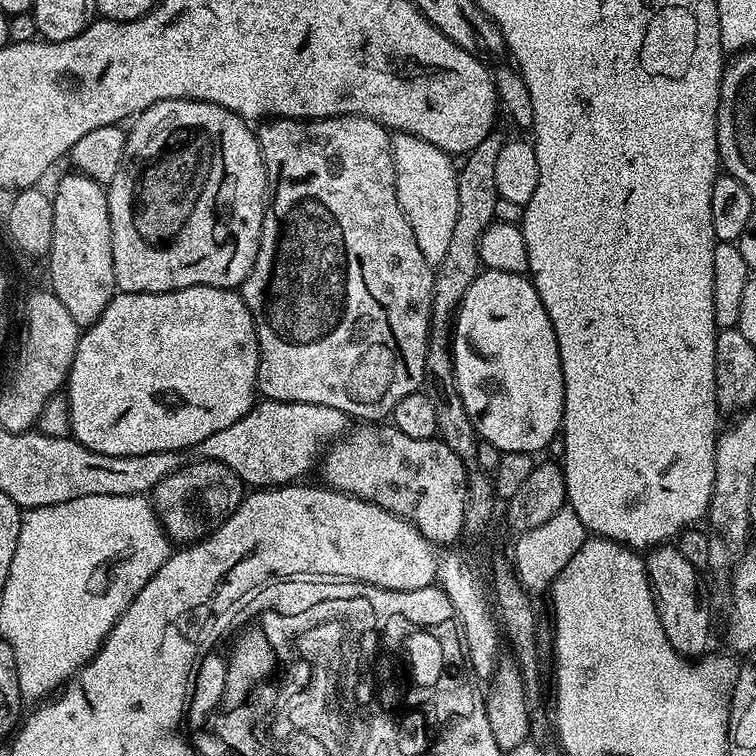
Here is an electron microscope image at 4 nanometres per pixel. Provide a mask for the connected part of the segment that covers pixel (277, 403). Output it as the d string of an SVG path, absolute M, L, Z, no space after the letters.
M261 399L246 415L238 418L234 426L226 426L226 430L218 430L218 434L210 434L201 444L196 445L197 457L225 464L239 480L256 490L273 486L287 486L299 481L329 448L333 447L349 431L350 417L342 410L334 410L334 406L318 406L302 402L282 402L281 400Z

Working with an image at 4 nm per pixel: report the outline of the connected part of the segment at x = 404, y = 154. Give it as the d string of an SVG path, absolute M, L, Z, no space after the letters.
M409 132L392 136L392 161L396 171L398 202L414 230L418 250L428 264L440 264L453 237L454 222L458 215L457 169L452 168L453 157L438 146Z

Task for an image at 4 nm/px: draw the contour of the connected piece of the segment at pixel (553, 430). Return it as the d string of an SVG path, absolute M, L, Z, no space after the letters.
M487 269L481 271L474 278L470 290L460 303L460 309L456 311L454 331L450 341L452 345L452 369L456 375L456 389L462 398L462 406L466 406L466 414L474 426L479 439L490 442L501 454L506 452L527 452L529 454L543 453L552 441L557 439L564 423L564 375L562 374L562 362L558 350L558 338L554 334L554 326L546 314L546 306L542 306L542 298L538 298L538 290L532 285L527 275L518 273L504 273L502 270Z

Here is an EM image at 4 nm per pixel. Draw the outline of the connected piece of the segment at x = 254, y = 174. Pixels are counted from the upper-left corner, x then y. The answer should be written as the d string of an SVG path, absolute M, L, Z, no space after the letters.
M163 100L154 102L146 111L131 121L132 129L127 129L128 141L122 150L122 162L118 174L106 185L108 193L108 217L112 235L112 257L114 258L114 278L121 292L173 292L190 286L214 286L215 288L239 289L244 279L252 273L254 262L260 249L260 231L264 221L264 205L268 190L268 175L264 169L264 159L260 153L257 133L252 132L247 123L230 110L217 104L201 100Z

